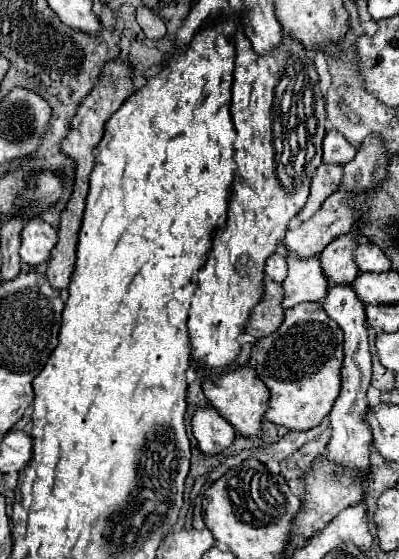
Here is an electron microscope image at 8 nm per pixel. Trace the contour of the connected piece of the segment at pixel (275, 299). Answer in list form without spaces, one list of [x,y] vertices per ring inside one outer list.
[[[265,280],[265,296],[251,312],[251,322],[247,324],[245,332],[255,336],[257,340],[275,332],[283,322],[283,312],[285,312],[281,302],[283,302],[283,286]]]

